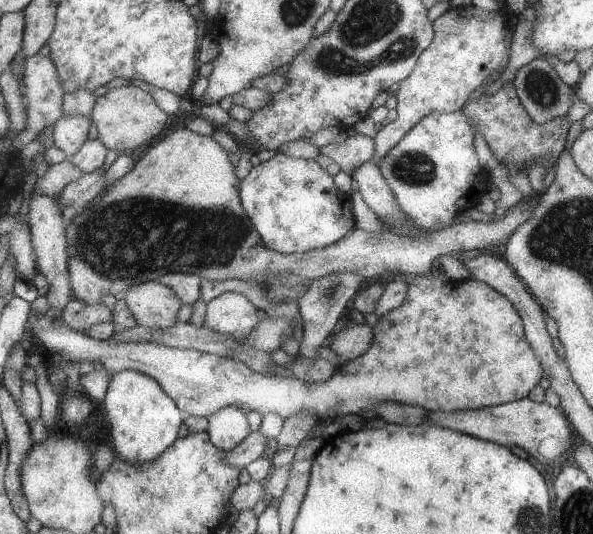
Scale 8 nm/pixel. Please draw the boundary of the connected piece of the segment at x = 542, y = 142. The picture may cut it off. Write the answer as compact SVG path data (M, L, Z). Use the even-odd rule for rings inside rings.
M511 81L504 84L491 96L473 99L460 109L461 113L476 126L492 154L500 164L506 166L508 173L510 171L525 172L525 166L529 165L529 160L532 157L542 159L547 164L547 171L554 169L558 154L562 152L564 144L566 144L566 132L571 125L566 116L556 117L551 121L537 125L521 105Z

